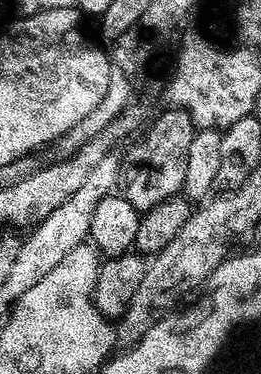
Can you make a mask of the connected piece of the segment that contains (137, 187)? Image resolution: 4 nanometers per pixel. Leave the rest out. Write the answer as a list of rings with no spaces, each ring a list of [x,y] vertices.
[[[172,106],[166,110],[146,124],[142,134],[130,144],[127,156],[124,154],[121,159],[121,194],[140,213],[183,191],[185,168],[189,166],[189,145],[197,128],[189,112]]]

